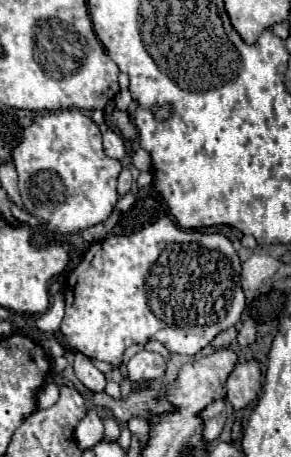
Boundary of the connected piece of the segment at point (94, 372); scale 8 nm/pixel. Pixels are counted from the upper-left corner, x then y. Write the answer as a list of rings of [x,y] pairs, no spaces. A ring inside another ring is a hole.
[[[75,353],[75,375],[93,393],[105,391],[105,375],[99,369],[95,369],[93,363],[81,353]]]

